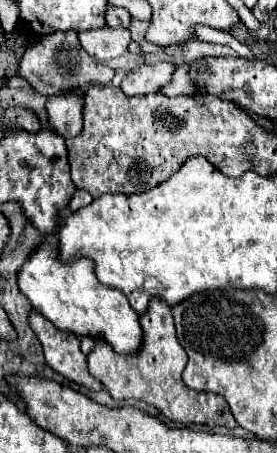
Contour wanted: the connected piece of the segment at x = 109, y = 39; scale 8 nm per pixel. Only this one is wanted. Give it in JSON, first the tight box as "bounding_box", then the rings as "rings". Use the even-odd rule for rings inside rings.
{"bounding_box":[78,27,130,63],"rings":[[[100,27],[100,29],[92,29],[92,31],[82,31],[78,33],[78,39],[82,43],[82,47],[96,57],[102,63],[108,63],[116,57],[122,57],[128,51],[128,43],[130,39],[130,31],[124,27]]]}

